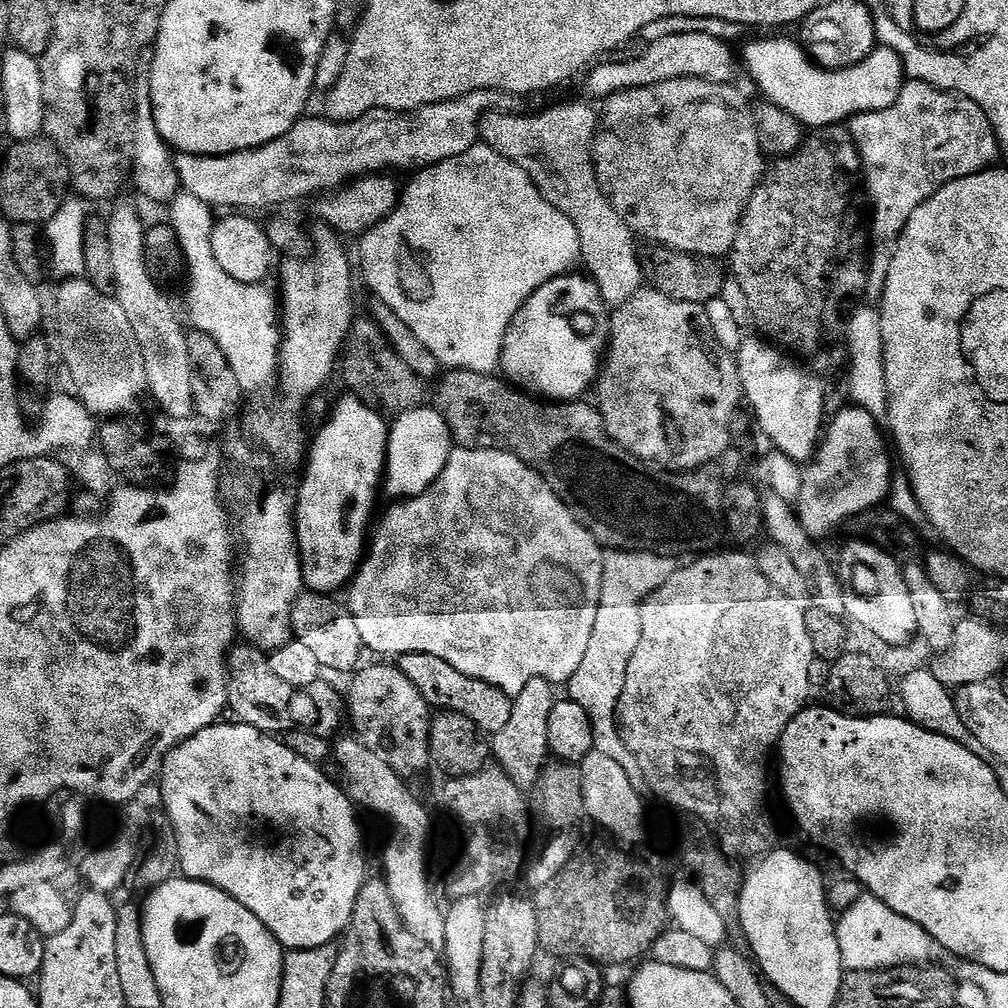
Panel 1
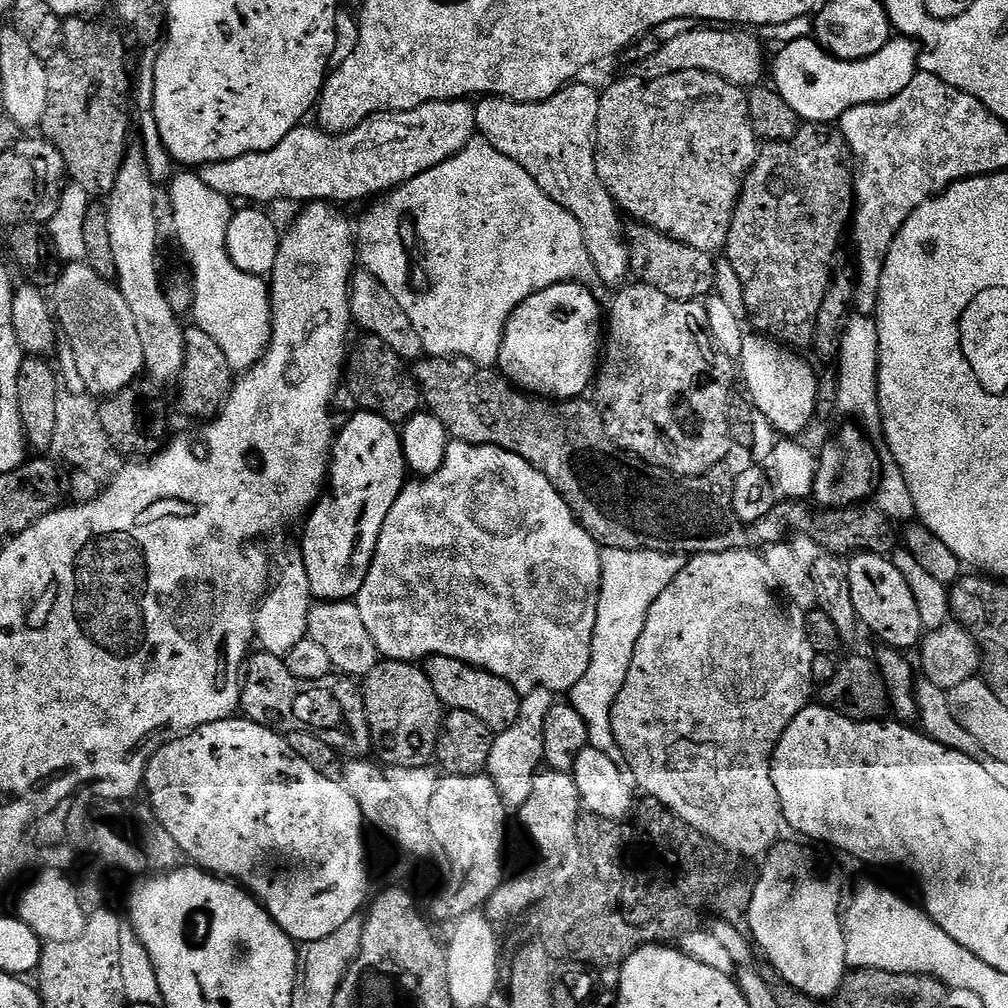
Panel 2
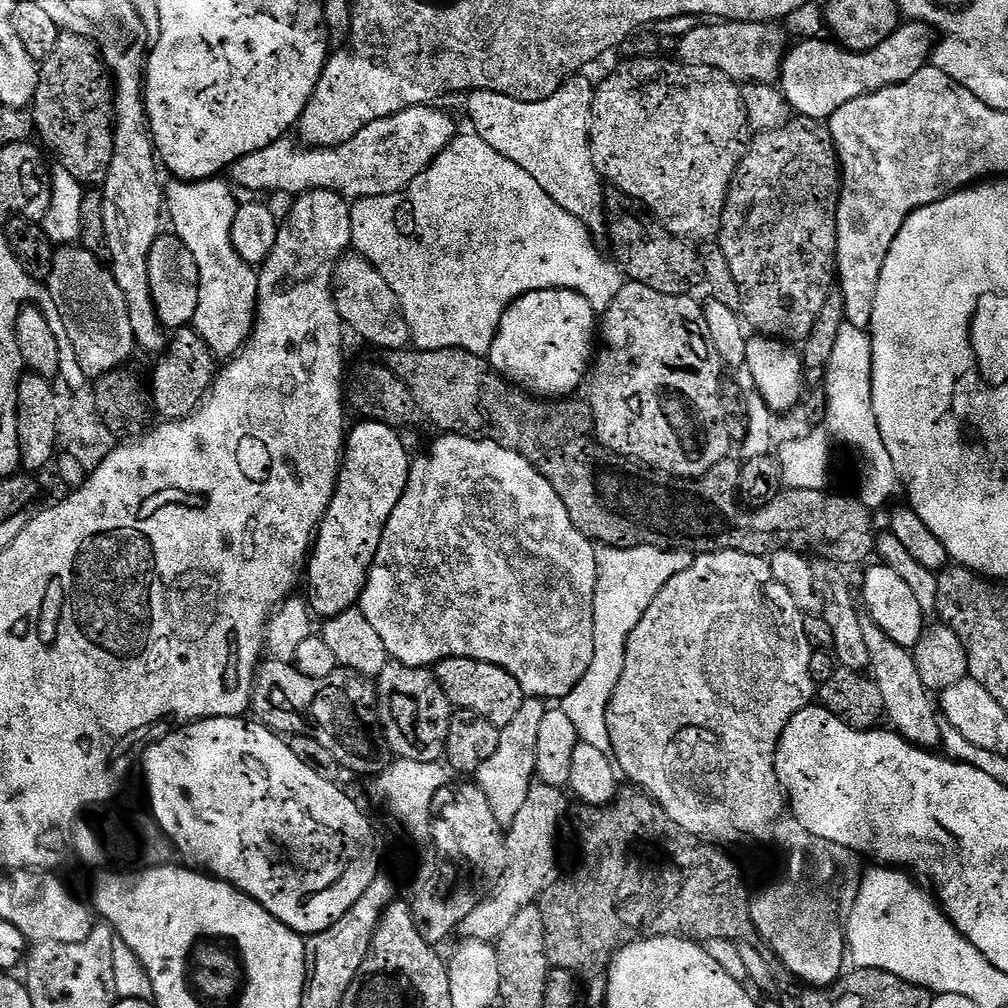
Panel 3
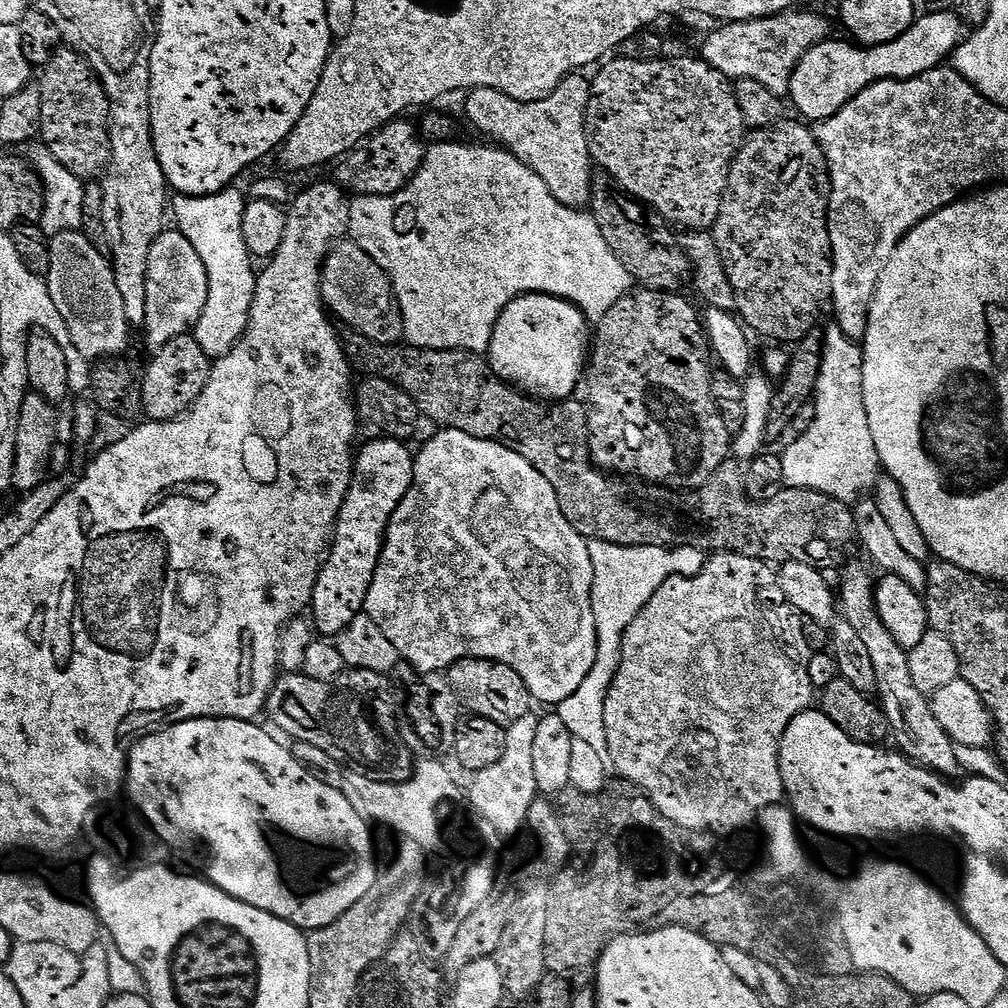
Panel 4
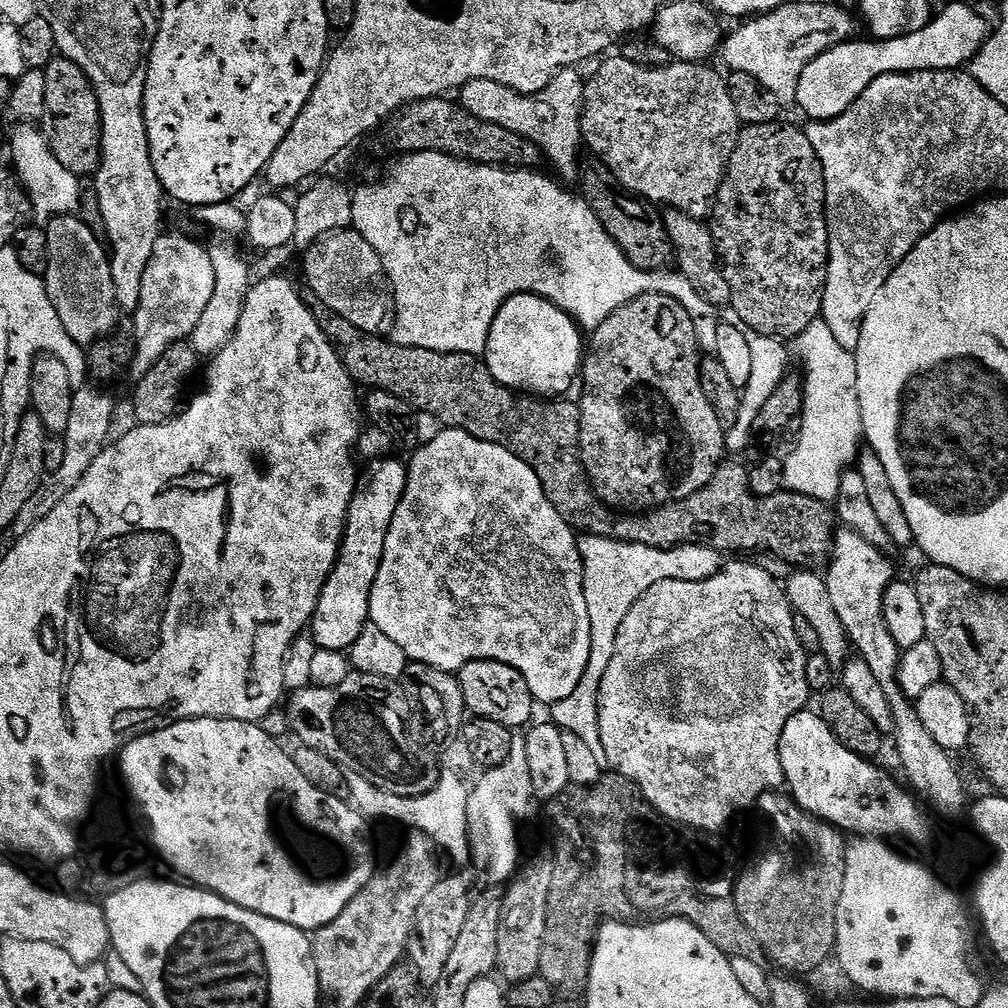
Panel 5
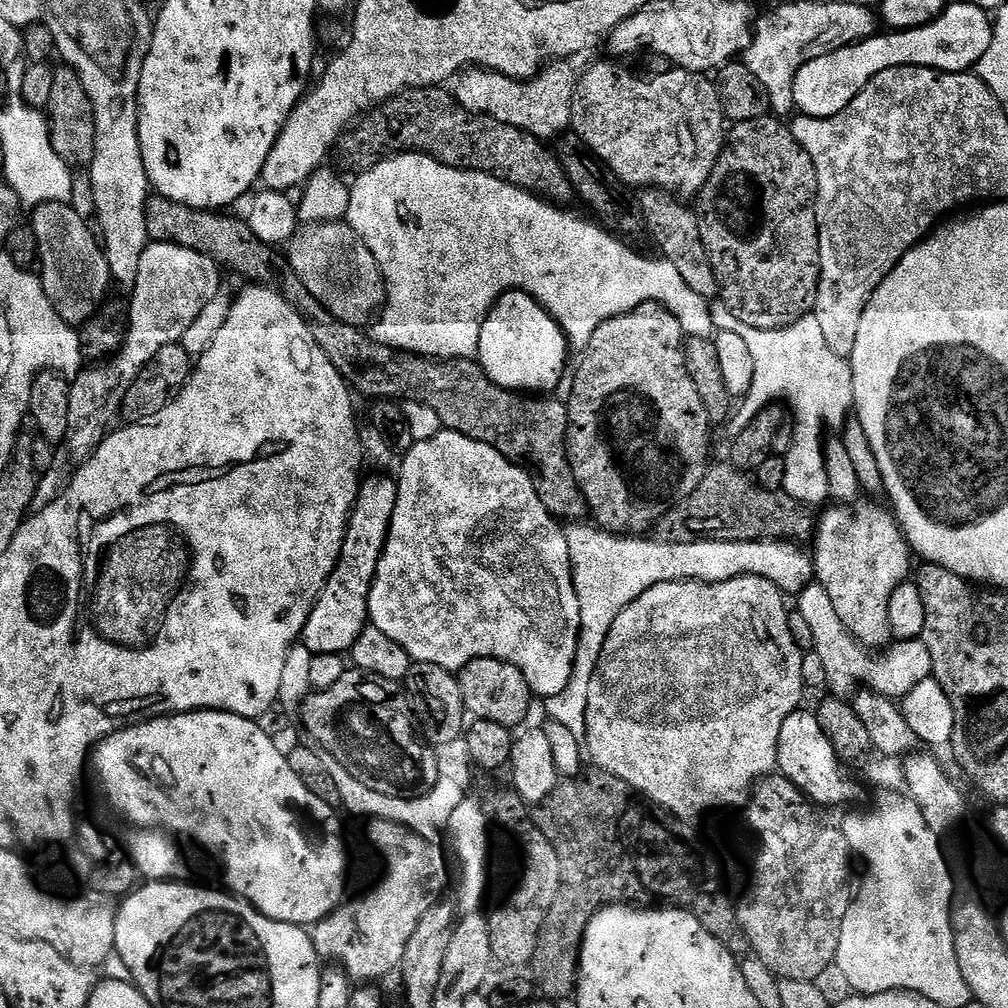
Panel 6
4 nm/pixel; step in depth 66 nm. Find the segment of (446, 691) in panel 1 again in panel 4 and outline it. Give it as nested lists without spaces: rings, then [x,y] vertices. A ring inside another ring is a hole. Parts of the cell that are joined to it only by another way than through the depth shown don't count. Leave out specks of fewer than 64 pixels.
[[[459,660],[447,669],[446,679],[457,700],[467,711],[469,708],[472,716],[481,716],[490,722],[507,726],[518,718],[529,715],[528,704],[533,703],[532,696],[526,682],[518,678],[518,670],[510,670],[510,666],[493,660]]]

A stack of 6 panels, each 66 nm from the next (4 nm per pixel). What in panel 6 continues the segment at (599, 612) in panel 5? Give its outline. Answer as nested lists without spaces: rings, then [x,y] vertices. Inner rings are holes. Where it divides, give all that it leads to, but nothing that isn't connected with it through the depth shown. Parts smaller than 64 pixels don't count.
[[[572,522],[564,528],[566,542],[570,546],[574,590],[578,594],[578,606],[582,614],[580,649],[570,686],[557,696],[547,697],[548,720],[566,726],[575,736],[588,735],[586,712],[590,702],[590,682],[594,670],[604,653],[606,638],[622,610],[630,606],[643,592],[662,582],[698,580],[705,584],[717,584],[739,576],[766,578],[778,585],[785,594],[799,594],[813,583],[814,560],[803,552],[803,547],[792,542],[778,540],[730,542],[729,540],[701,540],[694,544],[674,544],[653,538],[629,538],[614,536],[599,527],[587,528],[587,523]]]

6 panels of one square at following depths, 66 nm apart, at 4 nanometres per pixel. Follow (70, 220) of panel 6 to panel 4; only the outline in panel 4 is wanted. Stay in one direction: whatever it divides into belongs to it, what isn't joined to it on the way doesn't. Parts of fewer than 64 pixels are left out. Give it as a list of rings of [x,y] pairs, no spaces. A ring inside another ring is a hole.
[[[83,231],[59,232],[49,239],[50,270],[46,277],[50,298],[54,298],[56,312],[62,314],[62,322],[66,322],[66,330],[70,330],[70,342],[89,362],[105,360],[107,356],[118,356],[129,351],[128,331],[130,325],[126,318],[126,305],[122,302],[122,294],[118,291],[118,282],[112,269],[109,257],[95,248],[93,237],[84,235]]]

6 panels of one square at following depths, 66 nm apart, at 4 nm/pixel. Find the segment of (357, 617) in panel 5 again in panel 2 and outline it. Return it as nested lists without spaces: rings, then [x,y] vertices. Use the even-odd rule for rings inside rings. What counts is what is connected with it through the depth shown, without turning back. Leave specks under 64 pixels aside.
[[[360,410],[355,414],[357,416],[352,416],[345,422],[341,432],[339,429],[335,433],[326,491],[303,521],[304,541],[298,544],[304,555],[310,590],[320,602],[352,600],[360,593],[362,582],[366,582],[366,574],[376,553],[378,538],[382,534],[382,522],[386,522],[386,514],[390,514],[394,502],[398,502],[398,494],[406,483],[404,445],[397,425],[373,412]]]

